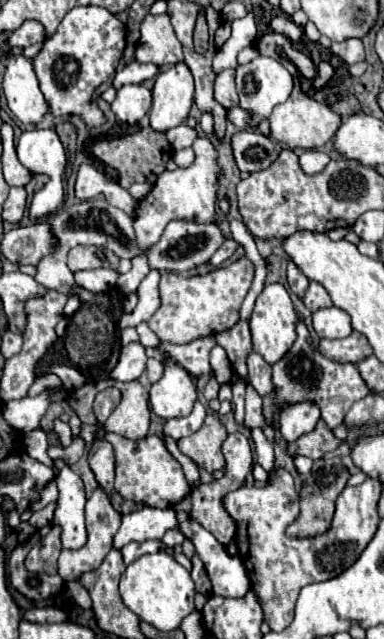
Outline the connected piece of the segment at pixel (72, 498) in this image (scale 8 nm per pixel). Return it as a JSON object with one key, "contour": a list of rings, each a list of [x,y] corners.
{"contour":[[[62,467],[58,477],[58,501],[54,509],[52,523],[62,529],[62,547],[64,549],[80,549],[86,543],[86,527],[84,527],[84,483],[82,479],[70,469]]]}

